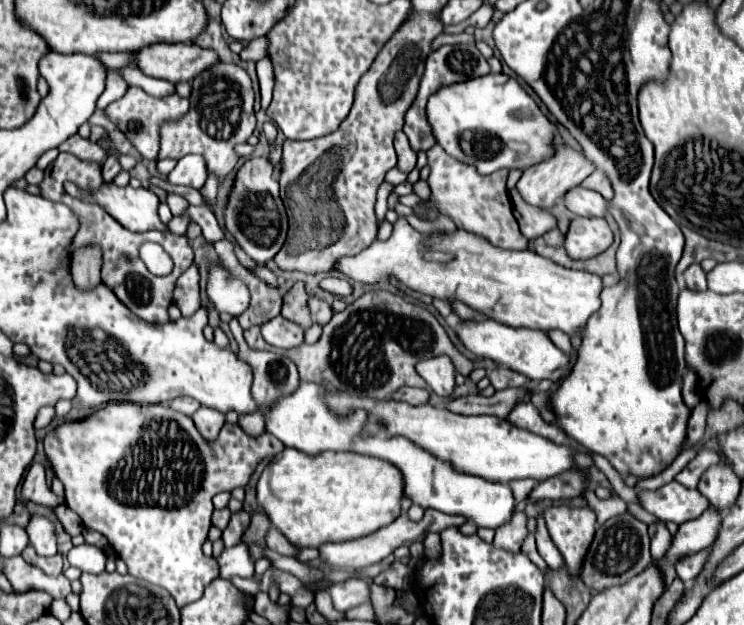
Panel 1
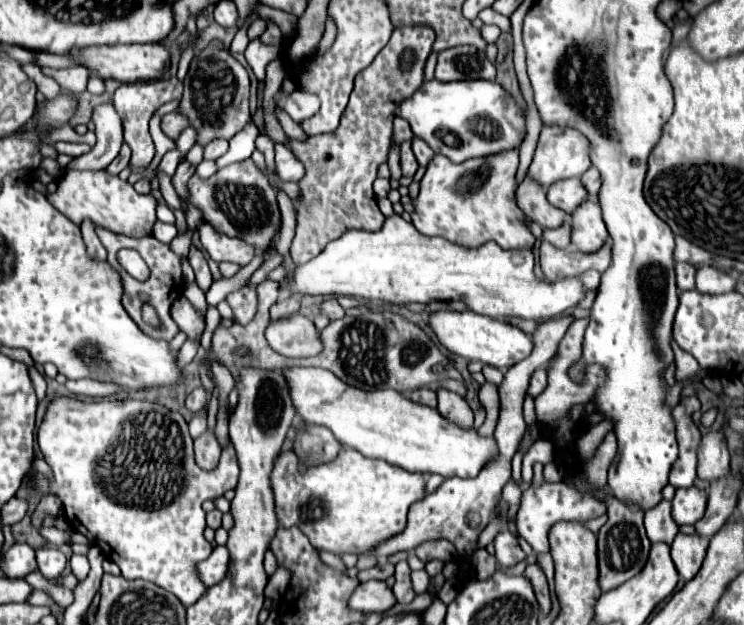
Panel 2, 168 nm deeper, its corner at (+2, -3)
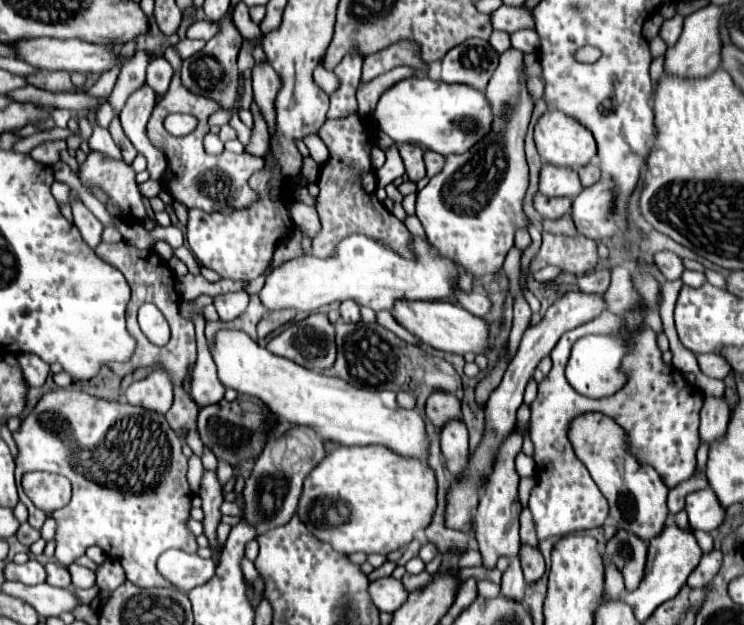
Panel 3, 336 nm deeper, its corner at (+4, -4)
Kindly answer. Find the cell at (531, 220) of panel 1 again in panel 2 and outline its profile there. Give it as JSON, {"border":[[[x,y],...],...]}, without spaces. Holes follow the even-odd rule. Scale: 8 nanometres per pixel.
{"border":[[[522,181],[516,191],[516,201],[522,213],[542,229],[556,229],[566,219],[566,213],[562,213],[546,199],[546,189],[534,185],[534,181]]]}

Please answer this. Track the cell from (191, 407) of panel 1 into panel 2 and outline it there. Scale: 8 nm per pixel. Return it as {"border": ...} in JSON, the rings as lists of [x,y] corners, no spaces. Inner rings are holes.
{"border":[[[202,387],[194,389],[194,391],[186,397],[186,409],[188,409],[190,413],[198,413],[204,405],[206,405],[206,393],[204,393]]]}

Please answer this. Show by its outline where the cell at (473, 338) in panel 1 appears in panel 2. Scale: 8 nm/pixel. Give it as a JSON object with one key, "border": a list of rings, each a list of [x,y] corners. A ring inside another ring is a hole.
{"border":[[[438,311],[438,313],[432,313],[430,315],[430,325],[432,329],[436,331],[440,343],[468,359],[468,361],[482,361],[484,365],[492,365],[496,369],[510,369],[512,365],[516,365],[518,361],[526,359],[532,349],[534,349],[534,343],[532,343],[532,337],[526,335],[522,329],[514,327],[514,325],[506,325],[504,321],[494,321],[492,317],[482,317],[482,315],[474,315],[470,311]]]}

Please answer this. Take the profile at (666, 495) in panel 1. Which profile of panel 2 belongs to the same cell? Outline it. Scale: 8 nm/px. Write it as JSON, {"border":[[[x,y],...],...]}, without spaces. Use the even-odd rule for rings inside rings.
{"border":[[[698,487],[676,489],[676,495],[672,499],[672,519],[678,525],[692,525],[694,521],[702,519],[706,509],[706,497],[708,493]]]}

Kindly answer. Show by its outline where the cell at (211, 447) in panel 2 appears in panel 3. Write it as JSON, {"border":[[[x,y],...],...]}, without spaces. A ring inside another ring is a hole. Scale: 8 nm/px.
{"border":[[[204,472],[200,498],[202,498],[202,510],[204,510],[204,520],[202,520],[204,536],[208,538],[208,544],[210,544],[210,550],[212,550],[212,560],[218,566],[222,544],[216,538],[216,528],[218,528],[220,518],[222,518],[220,506],[224,502],[224,496],[222,496],[222,488],[218,484],[216,472]]]}

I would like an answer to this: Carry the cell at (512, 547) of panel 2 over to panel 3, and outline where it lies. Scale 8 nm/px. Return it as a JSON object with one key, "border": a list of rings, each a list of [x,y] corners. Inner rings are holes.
{"border":[[[512,558],[508,570],[502,576],[502,596],[508,600],[522,602],[524,588],[526,588],[526,582],[524,582],[524,576],[520,570],[520,562],[518,562],[518,558]]]}

